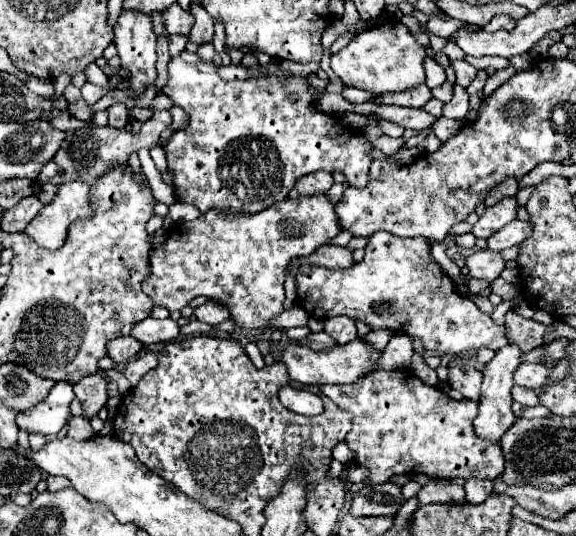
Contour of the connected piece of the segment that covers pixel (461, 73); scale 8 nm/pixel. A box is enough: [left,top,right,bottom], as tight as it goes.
[452,61,476,87]

